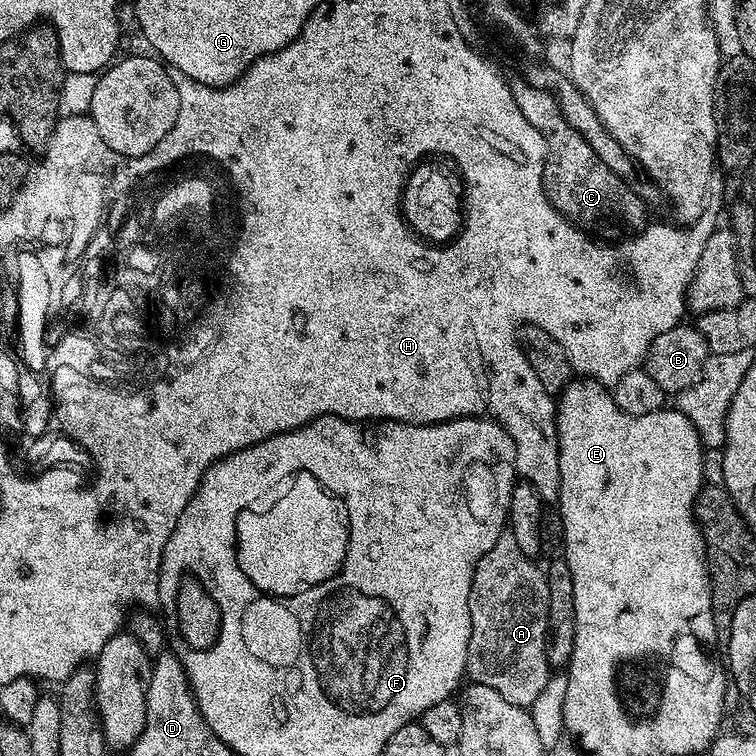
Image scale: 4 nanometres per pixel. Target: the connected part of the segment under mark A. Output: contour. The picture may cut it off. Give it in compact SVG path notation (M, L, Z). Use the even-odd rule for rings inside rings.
M505 530L491 550L482 554L470 586L470 646L466 676L471 683L498 690L506 702L531 709L550 679L548 619L550 586L543 567L522 554L518 538Z

